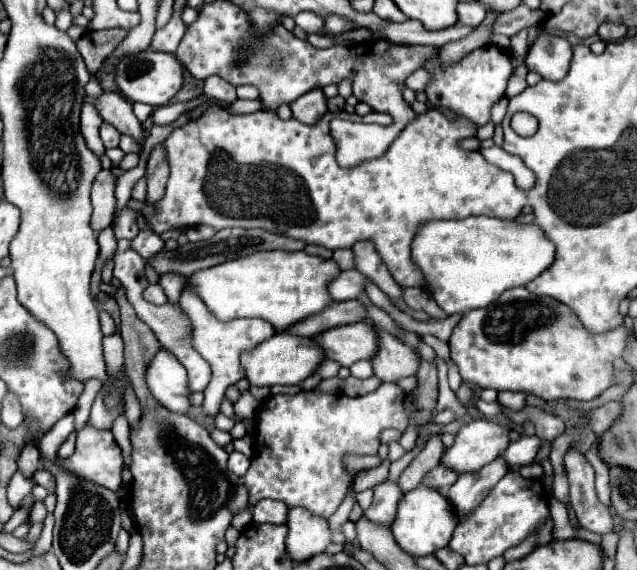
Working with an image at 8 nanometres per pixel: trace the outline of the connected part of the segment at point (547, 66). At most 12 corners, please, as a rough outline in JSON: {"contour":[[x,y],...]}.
{"contour":[[539,27],[529,71],[547,81],[569,73],[571,43]]}

